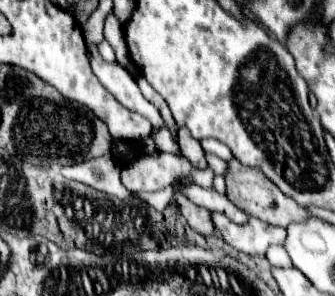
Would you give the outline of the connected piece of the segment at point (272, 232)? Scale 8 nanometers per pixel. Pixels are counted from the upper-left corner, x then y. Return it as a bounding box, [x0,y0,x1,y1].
[210,213,284,255]

